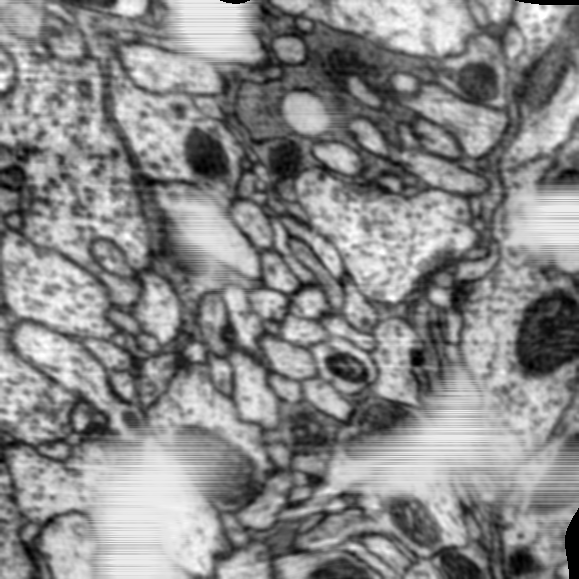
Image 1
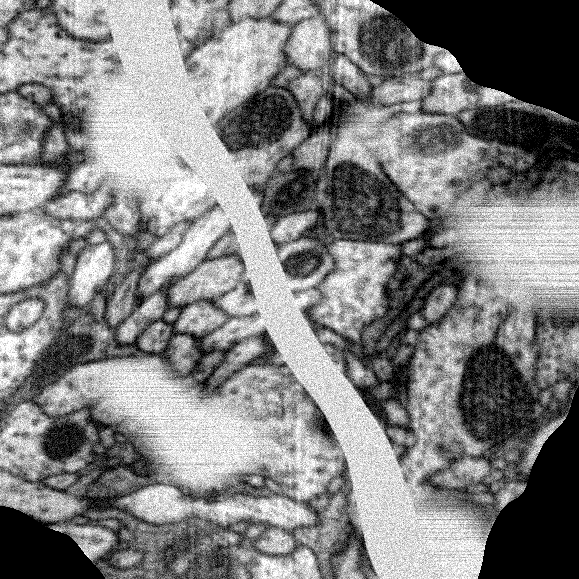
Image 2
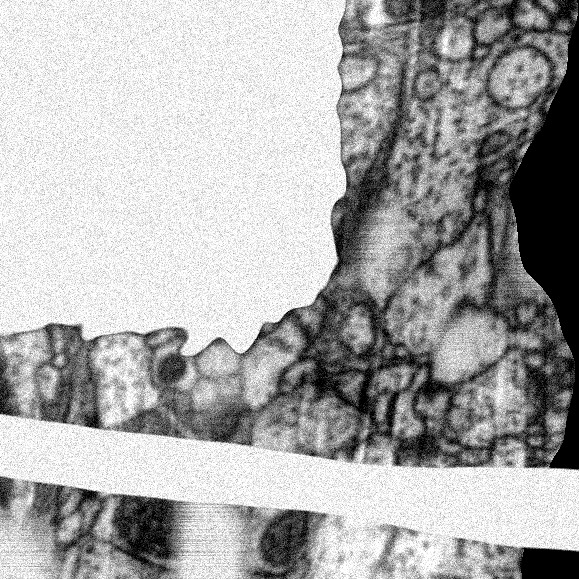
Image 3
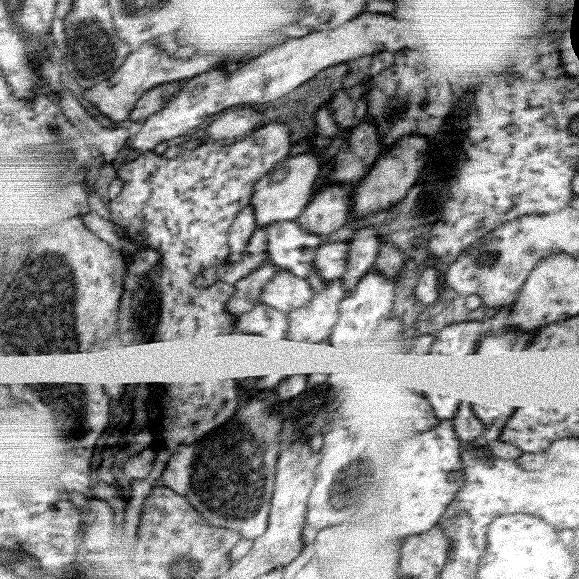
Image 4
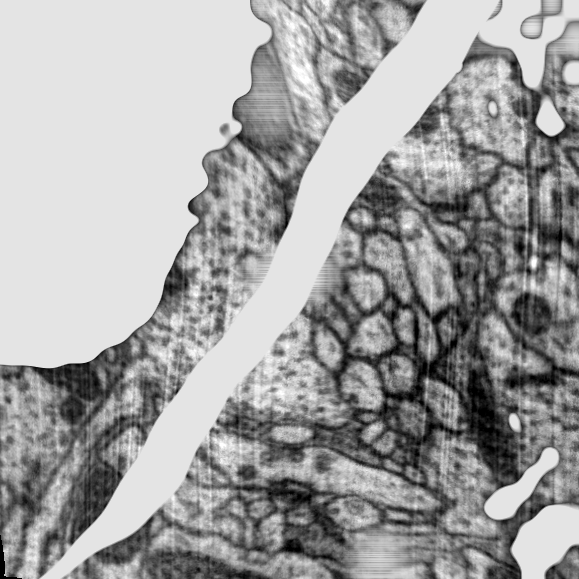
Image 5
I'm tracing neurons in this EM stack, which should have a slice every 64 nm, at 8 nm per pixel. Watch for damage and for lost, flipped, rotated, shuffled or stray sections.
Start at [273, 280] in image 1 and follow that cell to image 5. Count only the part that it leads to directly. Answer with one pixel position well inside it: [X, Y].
[401, 377]

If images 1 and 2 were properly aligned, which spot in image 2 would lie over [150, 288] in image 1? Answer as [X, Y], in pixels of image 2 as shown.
[70, 296]

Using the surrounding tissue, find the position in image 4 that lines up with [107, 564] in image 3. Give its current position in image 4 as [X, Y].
[176, 518]

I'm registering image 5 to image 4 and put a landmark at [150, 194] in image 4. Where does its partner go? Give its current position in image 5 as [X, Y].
[177, 346]

